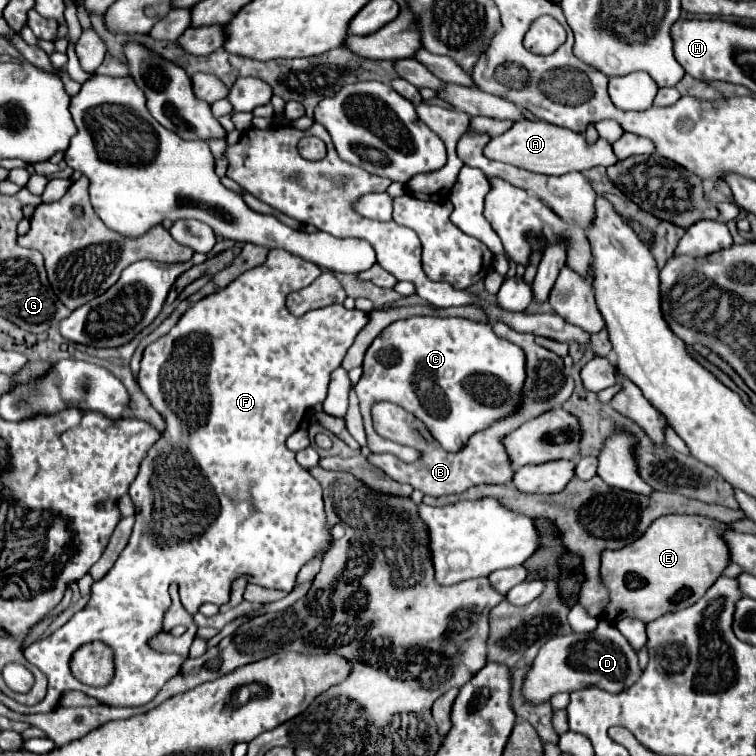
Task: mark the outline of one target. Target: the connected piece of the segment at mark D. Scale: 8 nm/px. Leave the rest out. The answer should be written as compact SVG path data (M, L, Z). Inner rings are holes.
M600 619L598 629L592 633L570 633L544 643L534 657L530 671L526 671L524 683L530 683L530 705L542 705L556 693L572 693L590 685L616 693L624 687L630 687L640 677L640 673L642 671L638 667L638 657L628 645L626 637L614 623Z

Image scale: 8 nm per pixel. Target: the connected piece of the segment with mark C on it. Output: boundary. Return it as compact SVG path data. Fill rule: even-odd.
M424 315L424 317L408 317L408 319L394 321L394 323L392 323L390 327L386 327L386 329L372 341L372 345L368 347L368 351L366 351L366 355L364 355L364 363L362 363L364 373L362 373L360 381L356 383L356 387L354 387L354 391L356 391L356 395L358 395L358 401L360 401L360 413L362 413L362 419L364 419L368 449L372 451L370 455L381 455L374 453L392 453L392 455L396 455L398 459L402 459L404 463L414 463L414 461L418 461L418 459L422 457L416 449L412 449L412 447L398 447L398 443L388 441L388 439L382 439L382 437L372 429L372 419L370 419L370 407L372 407L372 403L376 403L376 401L390 401L390 403L396 403L396 405L404 407L406 411L410 411L412 415L416 415L420 421L426 421L426 427L430 429L432 437L442 445L442 449L446 449L446 451L460 451L460 449L464 447L464 443L466 443L474 433L482 431L482 429L486 429L486 427L490 427L490 425L494 425L494 423L500 421L500 419L506 419L506 417L514 415L514 413L520 409L520 405L522 405L522 383L526 381L526 369L524 369L524 365L526 365L526 355L524 355L524 351L522 351L518 345L514 345L514 343L510 343L510 341L506 341L506 339L500 339L500 337L494 333L494 329L492 329L490 323L482 323L482 321L474 321L474 319L464 319L464 317L428 317L428 315Z

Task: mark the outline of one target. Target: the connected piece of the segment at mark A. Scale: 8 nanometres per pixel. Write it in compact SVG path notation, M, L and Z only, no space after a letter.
M528 119L514 123L510 131L490 139L490 143L486 145L486 157L502 163L510 163L534 173L546 173L546 175L564 175L568 171L584 171L596 165L608 167L618 161L610 143L604 139L598 139L596 143L588 145L584 135L580 133L574 133L570 129L564 129L546 121L528 121Z

